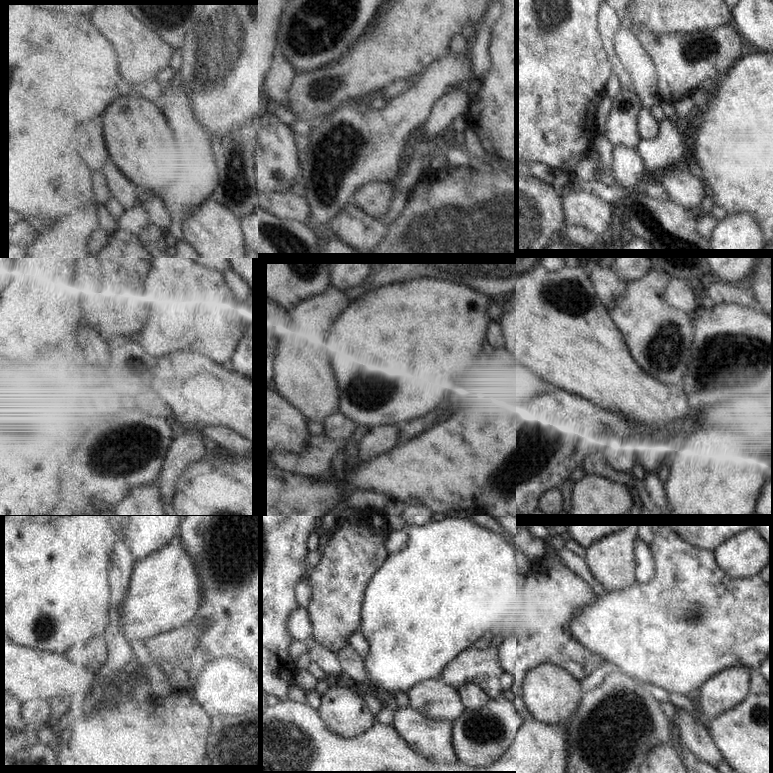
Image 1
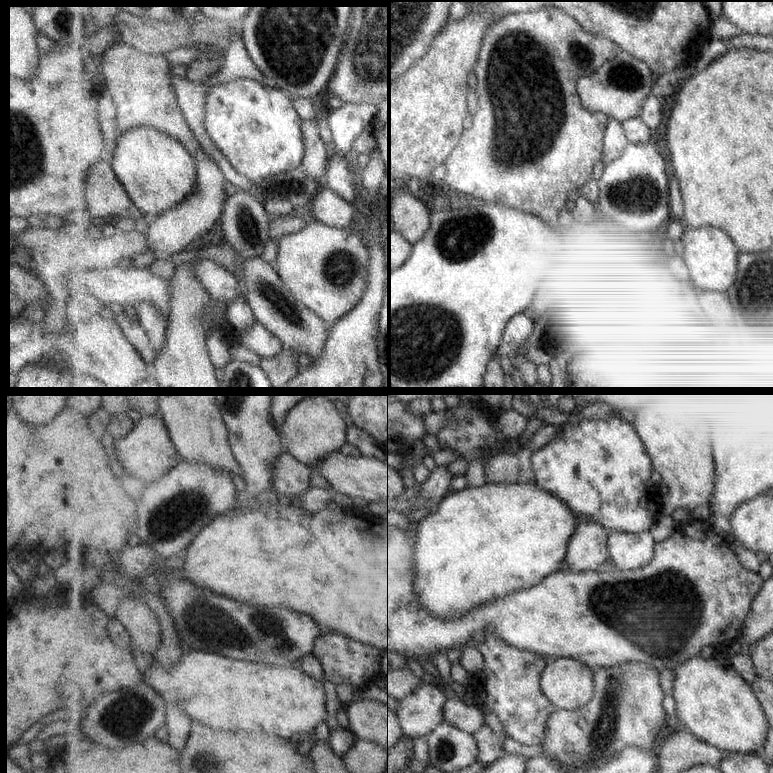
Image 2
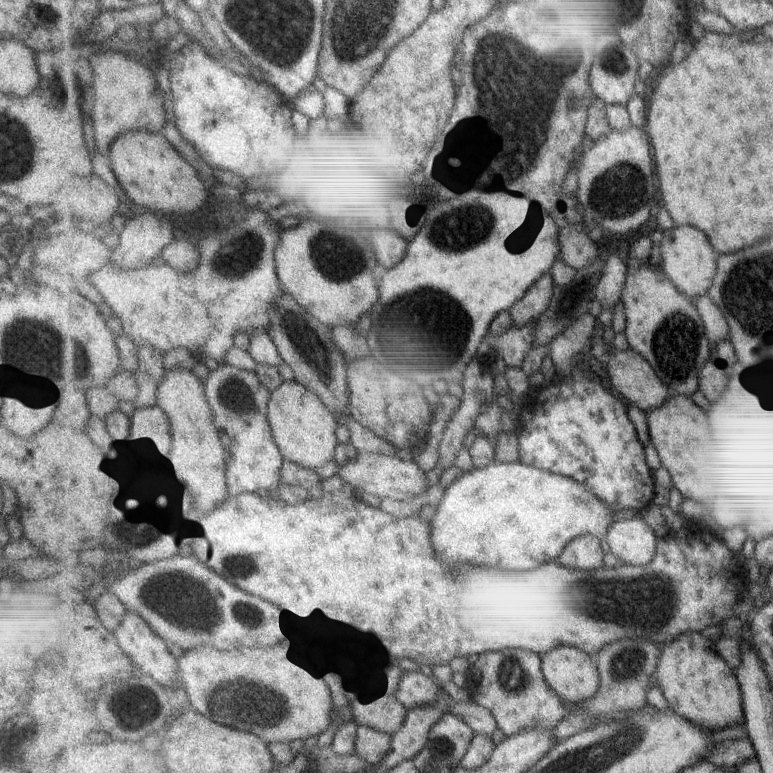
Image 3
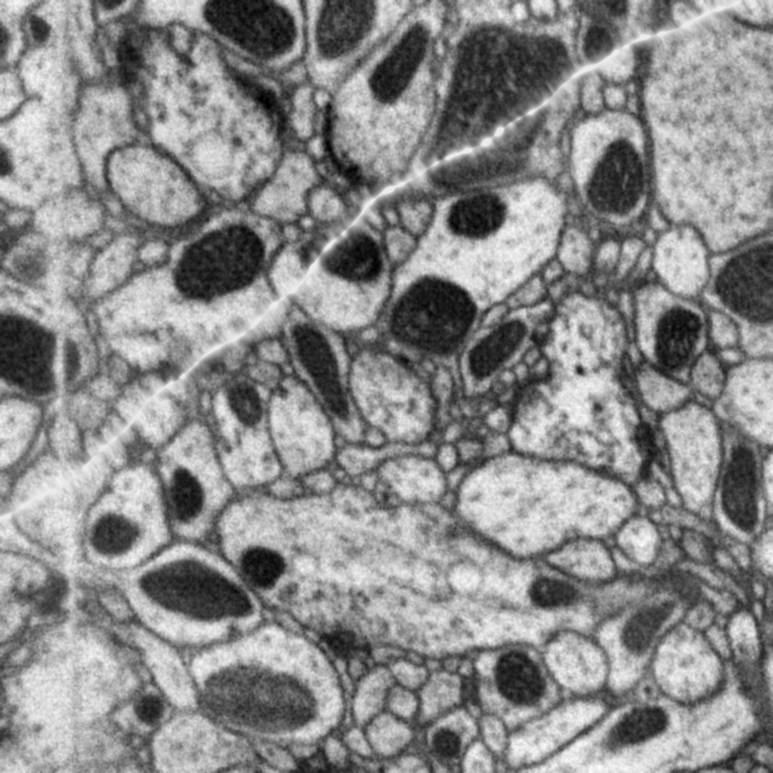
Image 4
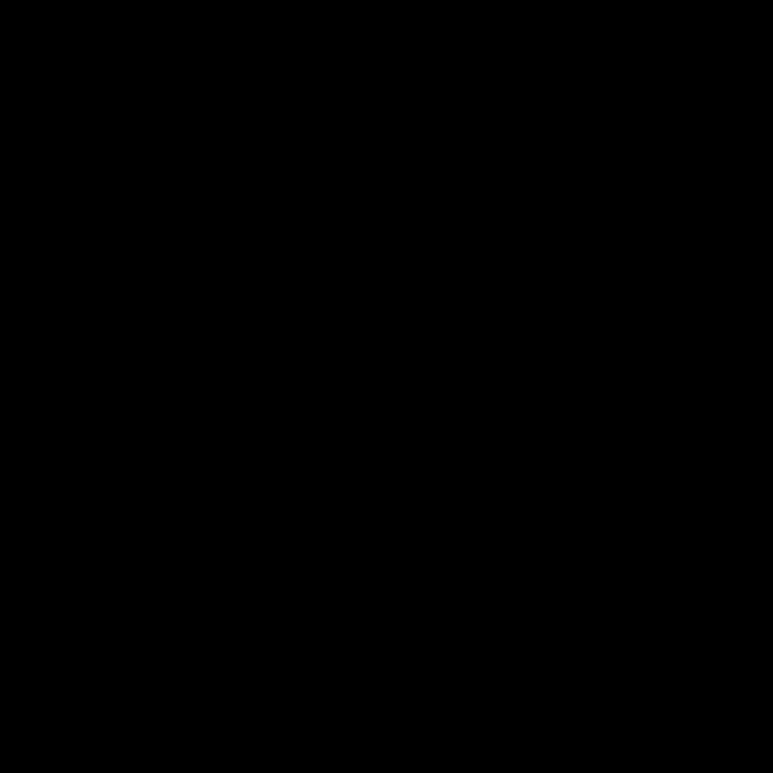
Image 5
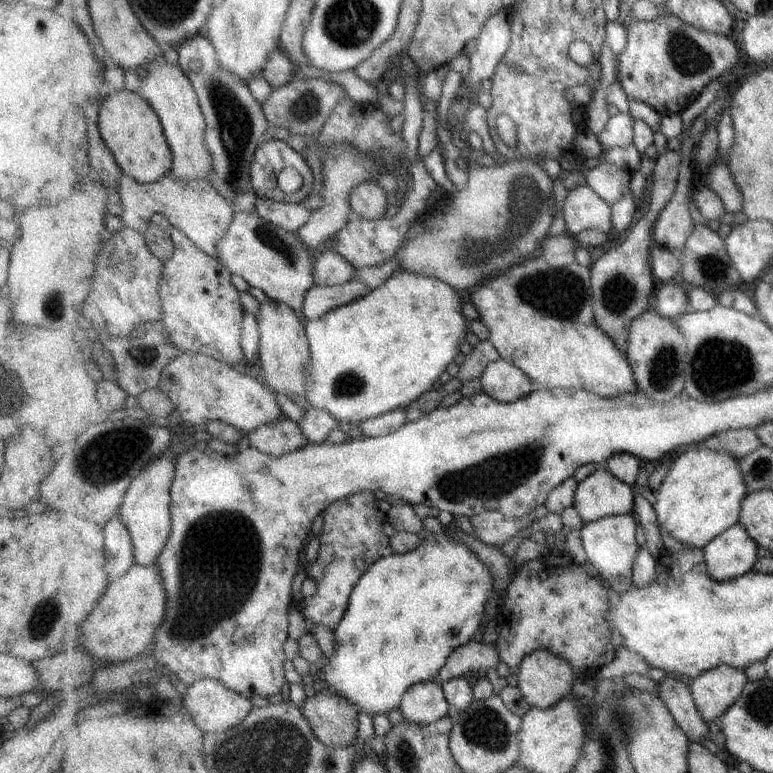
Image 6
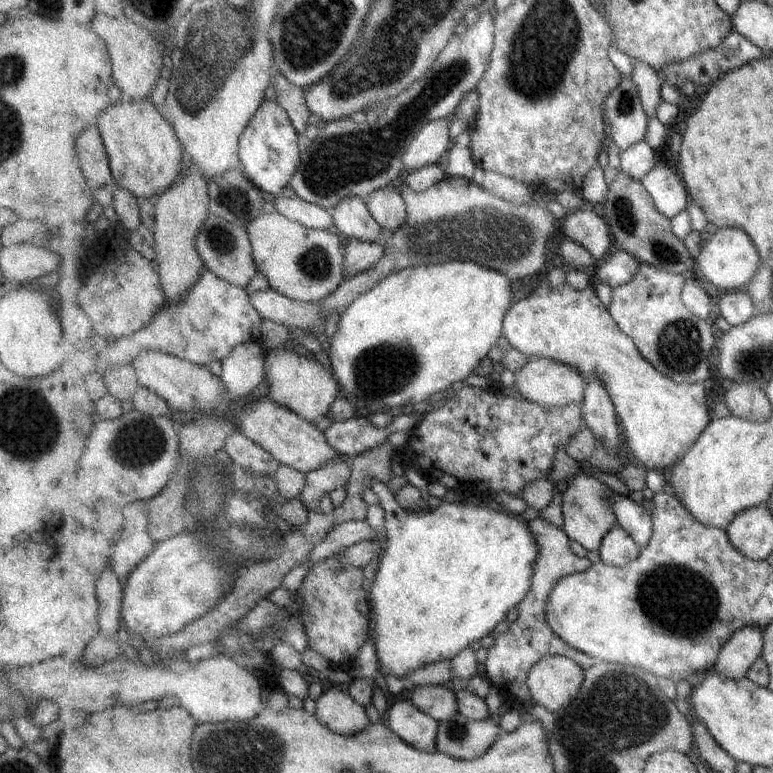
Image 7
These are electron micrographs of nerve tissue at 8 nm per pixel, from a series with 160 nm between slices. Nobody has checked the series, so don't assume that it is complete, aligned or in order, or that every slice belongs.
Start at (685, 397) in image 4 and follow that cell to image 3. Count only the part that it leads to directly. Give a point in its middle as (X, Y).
(631, 374)

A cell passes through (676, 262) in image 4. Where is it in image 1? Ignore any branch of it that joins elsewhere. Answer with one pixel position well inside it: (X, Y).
(738, 242)

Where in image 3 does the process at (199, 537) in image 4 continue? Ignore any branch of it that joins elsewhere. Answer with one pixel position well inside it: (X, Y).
(199, 455)

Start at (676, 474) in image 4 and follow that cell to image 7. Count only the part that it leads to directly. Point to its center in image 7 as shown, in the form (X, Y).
(661, 420)

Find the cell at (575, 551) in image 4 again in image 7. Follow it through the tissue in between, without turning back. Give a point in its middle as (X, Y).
(588, 518)

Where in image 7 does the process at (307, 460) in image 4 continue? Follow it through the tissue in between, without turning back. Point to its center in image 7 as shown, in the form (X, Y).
(299, 383)

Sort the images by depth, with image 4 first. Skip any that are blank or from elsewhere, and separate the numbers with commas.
4, 3, 2, 7, 1, 6

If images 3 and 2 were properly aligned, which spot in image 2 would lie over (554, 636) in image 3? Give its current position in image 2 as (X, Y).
(555, 644)

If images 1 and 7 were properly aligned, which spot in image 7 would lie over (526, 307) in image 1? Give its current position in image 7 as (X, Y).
(534, 310)

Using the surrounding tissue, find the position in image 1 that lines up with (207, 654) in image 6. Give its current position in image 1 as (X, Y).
(216, 646)

